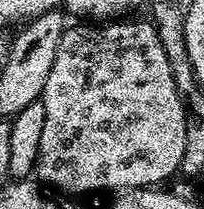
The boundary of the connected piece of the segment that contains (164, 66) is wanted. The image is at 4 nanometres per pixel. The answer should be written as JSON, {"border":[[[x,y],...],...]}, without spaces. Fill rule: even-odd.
{"border":[[[122,18],[117,22],[74,22],[65,29],[63,36],[60,38],[59,48],[56,50],[55,62],[52,63],[52,70],[48,73],[47,84],[43,88],[40,101],[44,106],[44,128],[40,138],[40,150],[38,151],[38,163],[36,165],[36,176],[39,181],[45,185],[56,184],[60,188],[64,188],[68,192],[102,192],[105,188],[114,188],[113,190],[125,190],[127,188],[149,188],[151,186],[161,185],[162,180],[166,180],[170,175],[177,173],[184,158],[186,146],[186,130],[187,130],[187,105],[184,103],[181,93],[177,90],[176,78],[173,77],[172,66],[169,65],[168,56],[164,52],[164,46],[161,45],[161,40],[158,37],[158,32],[155,25],[149,19],[145,20],[130,20],[134,18]]]}

